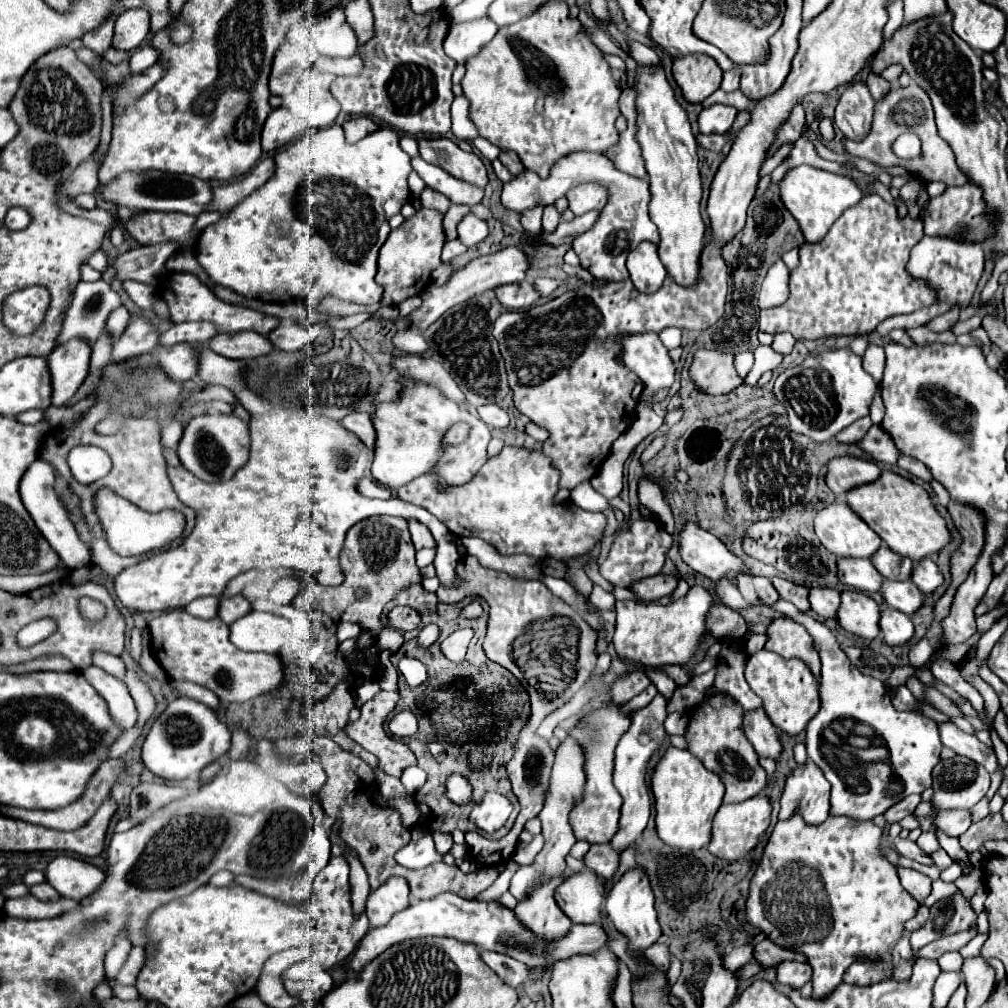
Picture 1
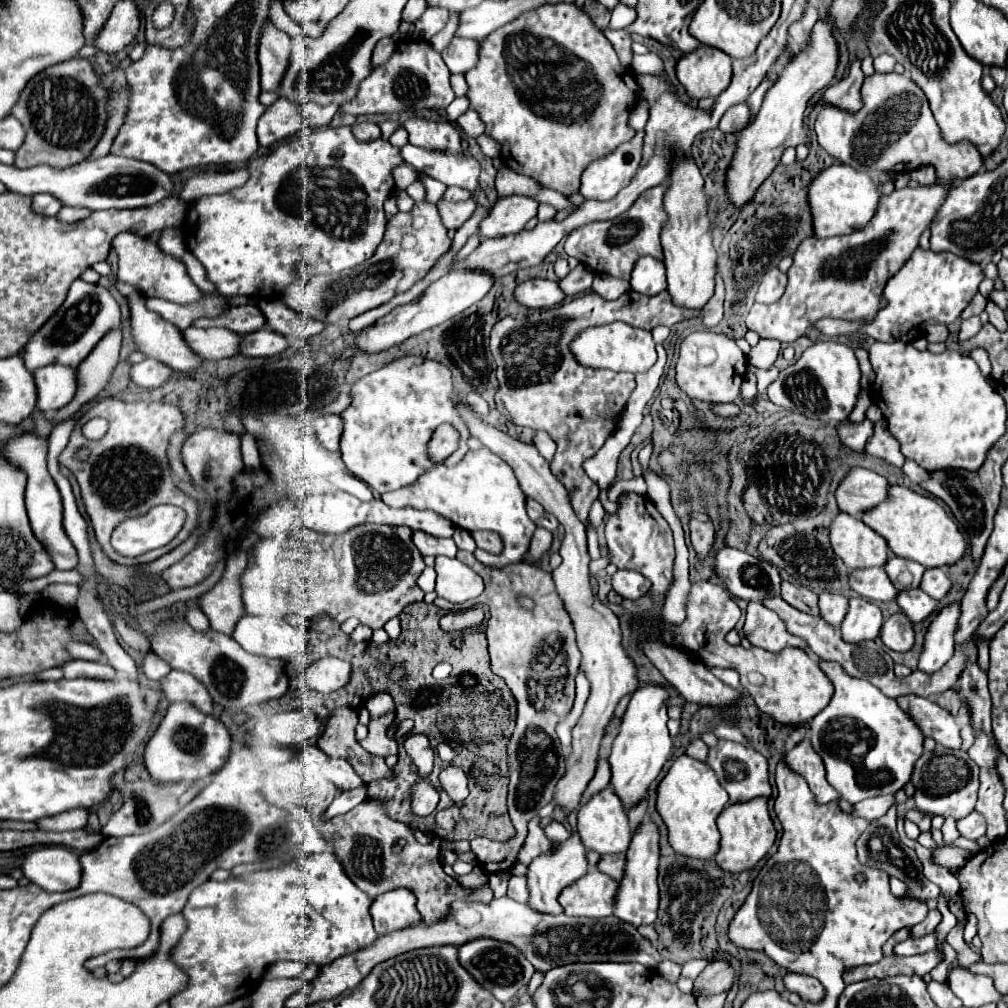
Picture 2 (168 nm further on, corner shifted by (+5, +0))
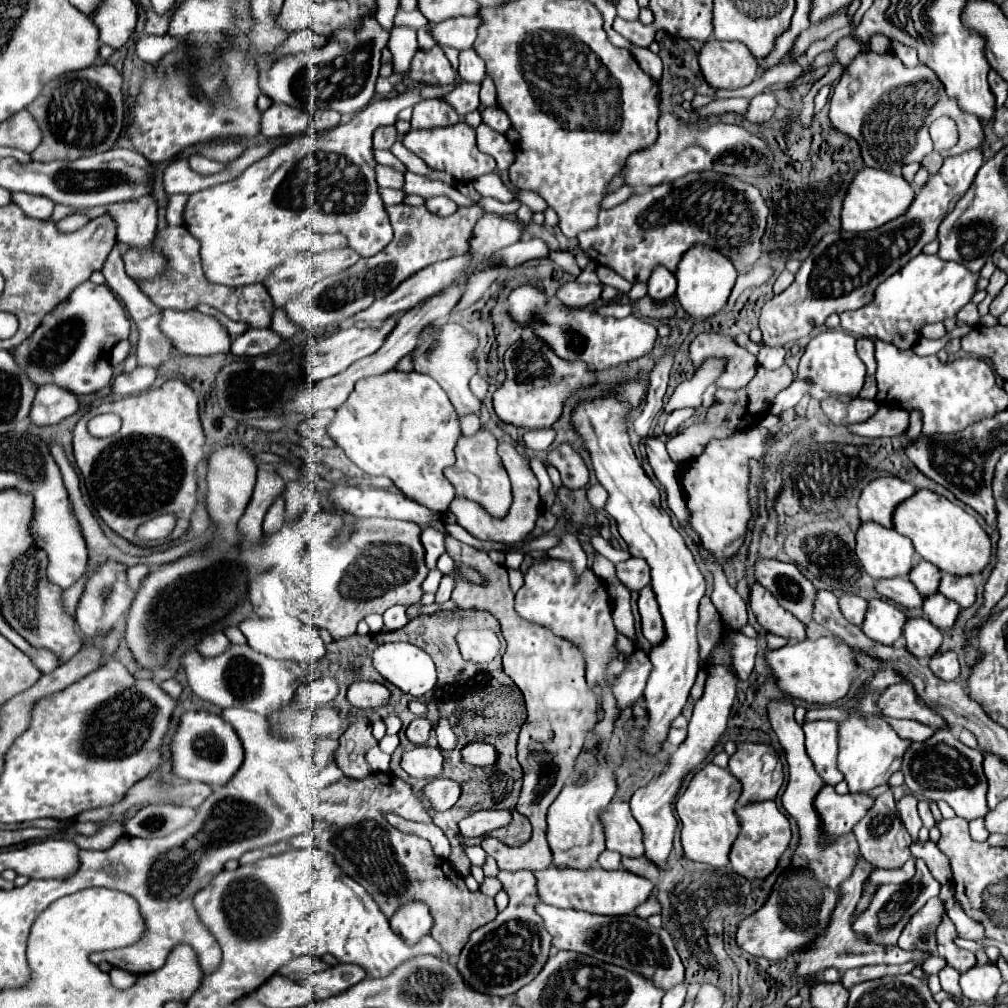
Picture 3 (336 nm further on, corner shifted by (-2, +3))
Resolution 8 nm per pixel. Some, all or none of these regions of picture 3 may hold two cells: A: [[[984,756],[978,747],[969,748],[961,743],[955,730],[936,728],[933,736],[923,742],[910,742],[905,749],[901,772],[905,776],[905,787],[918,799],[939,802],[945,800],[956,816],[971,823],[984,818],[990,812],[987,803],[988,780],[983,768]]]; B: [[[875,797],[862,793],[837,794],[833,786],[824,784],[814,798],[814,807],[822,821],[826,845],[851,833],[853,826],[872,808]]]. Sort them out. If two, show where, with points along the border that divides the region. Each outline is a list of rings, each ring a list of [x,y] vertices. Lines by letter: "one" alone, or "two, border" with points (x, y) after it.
A: one
B: one

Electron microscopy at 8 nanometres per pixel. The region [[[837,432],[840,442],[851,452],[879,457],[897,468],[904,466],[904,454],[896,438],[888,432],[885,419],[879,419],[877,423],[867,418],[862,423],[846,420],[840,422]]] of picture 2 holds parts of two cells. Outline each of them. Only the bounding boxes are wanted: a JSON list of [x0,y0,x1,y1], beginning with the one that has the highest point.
[[837,418,874,453],[866,418,905,468]]

